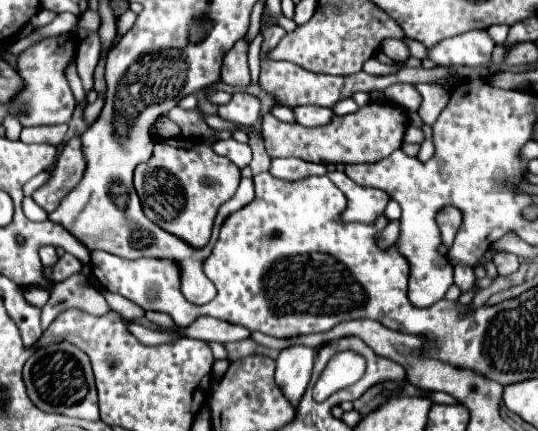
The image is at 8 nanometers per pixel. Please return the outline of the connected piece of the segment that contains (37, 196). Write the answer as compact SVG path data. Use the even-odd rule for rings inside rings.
M73 136L63 148L51 180L33 194L33 200L47 212L53 212L59 202L79 184L83 178L83 168L87 168L87 162L83 160L81 136Z

